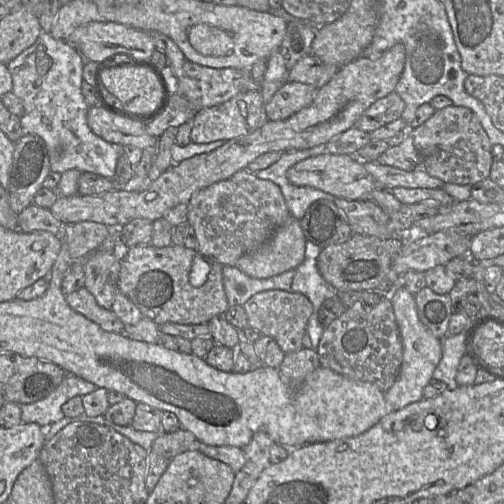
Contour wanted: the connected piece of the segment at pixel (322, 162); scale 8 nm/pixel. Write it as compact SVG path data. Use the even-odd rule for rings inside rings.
M321 154L309 157L294 164L288 169L286 175L295 186L309 186L334 197L349 200L368 200L369 194L376 188L373 177L366 171L363 161L356 155Z

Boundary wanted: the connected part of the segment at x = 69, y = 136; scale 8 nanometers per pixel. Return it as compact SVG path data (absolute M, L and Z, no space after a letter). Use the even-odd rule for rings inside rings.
M42 32L33 45L8 63L13 85L11 92L24 106L20 117L23 136L34 134L45 142L51 171L62 174L76 169L81 173L89 172L113 179L118 159L123 155L123 146L100 138L87 123L90 106L81 92L85 61L82 54L66 40L56 40ZM41 51L50 61L45 74L39 73L35 66L36 54Z

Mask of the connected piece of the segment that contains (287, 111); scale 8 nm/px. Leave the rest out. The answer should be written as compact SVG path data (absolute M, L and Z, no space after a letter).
M286 82L265 105L268 120L285 120L309 106L317 93L315 87L301 82Z

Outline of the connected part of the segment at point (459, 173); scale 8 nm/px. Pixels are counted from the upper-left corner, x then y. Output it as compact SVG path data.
M450 105L436 110L434 114L419 127L413 129L409 127L409 134L406 139L397 146L389 147L375 161L406 171L423 171L430 176L439 178L444 183L472 186L489 177L493 163L491 154L492 146L477 116L470 109L463 106Z

